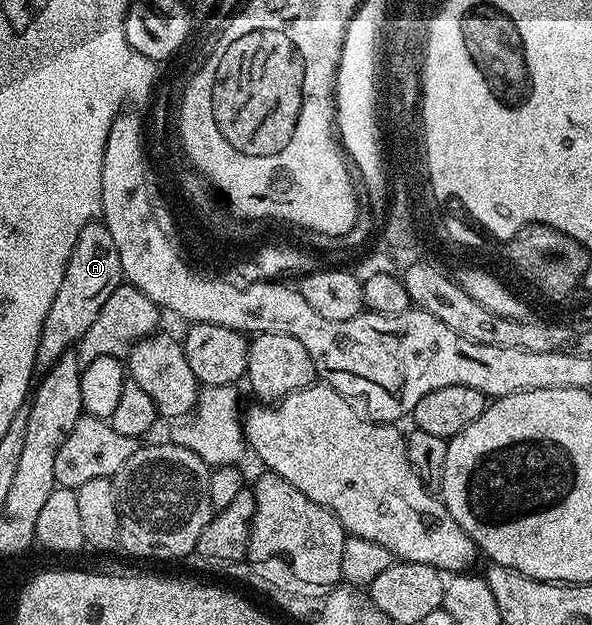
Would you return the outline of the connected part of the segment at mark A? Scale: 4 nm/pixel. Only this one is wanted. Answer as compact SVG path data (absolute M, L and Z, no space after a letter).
M101 220L89 221L84 231L80 231L76 247L72 247L72 255L64 271L64 283L60 283L60 291L56 291L56 299L52 299L48 319L44 319L40 343L36 347L35 370L51 369L63 354L77 346L84 331L88 331L96 315L100 315L100 307L104 307L108 295L112 295L112 291L116 291L116 287L123 284L123 281L120 251L116 251L112 231L108 231L108 227L102 224Z

